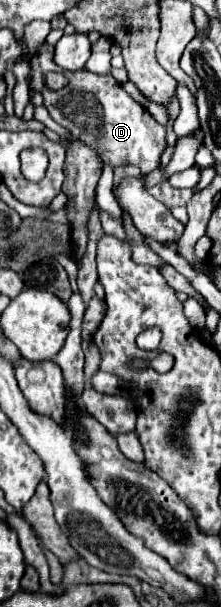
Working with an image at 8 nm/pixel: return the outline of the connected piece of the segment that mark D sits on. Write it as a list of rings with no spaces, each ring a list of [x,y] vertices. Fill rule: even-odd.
[[[47,44],[39,46],[37,54],[31,58],[31,68],[31,88],[45,96],[43,104],[51,118],[67,128],[75,140],[83,140],[87,146],[93,146],[97,154],[101,154],[103,166],[111,166],[113,170],[119,166],[137,166],[141,174],[149,174],[161,166],[161,154],[167,146],[165,126],[143,110],[143,106],[137,104],[111,74],[97,76],[87,70],[65,72],[53,62],[53,48]],[[43,72],[63,72],[69,78],[69,84],[61,90],[47,88],[43,82]]]

